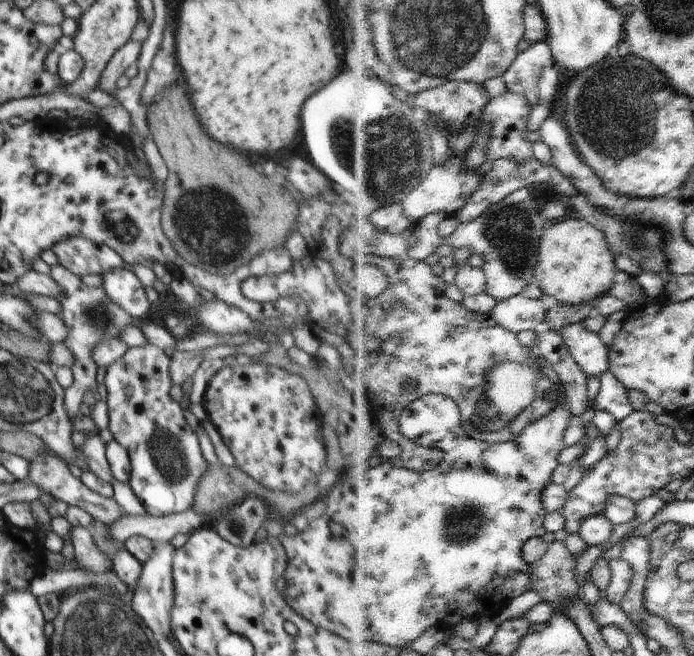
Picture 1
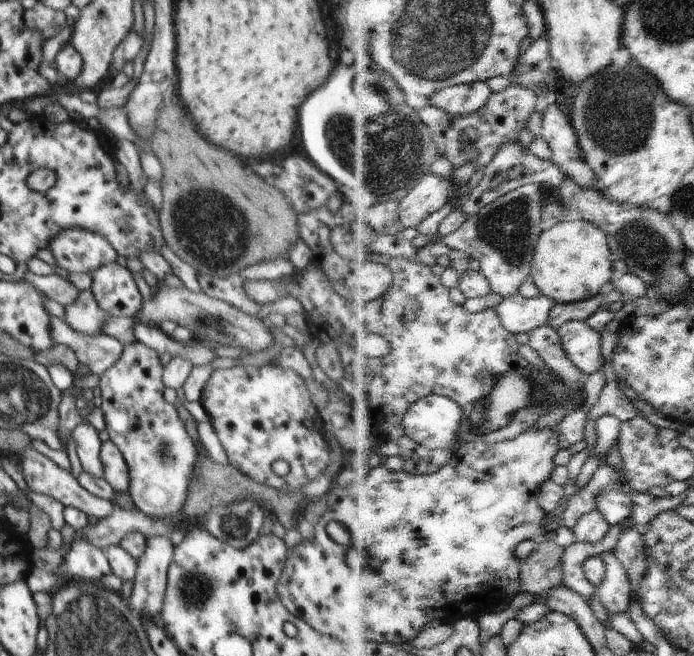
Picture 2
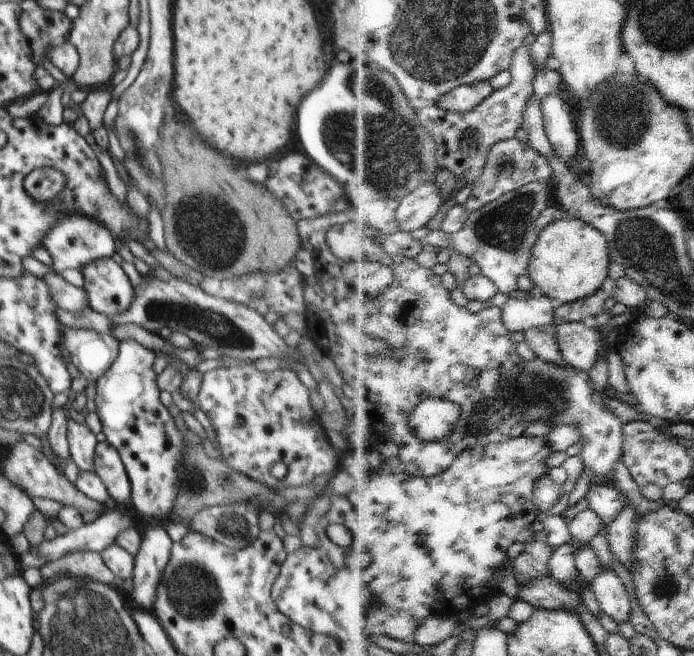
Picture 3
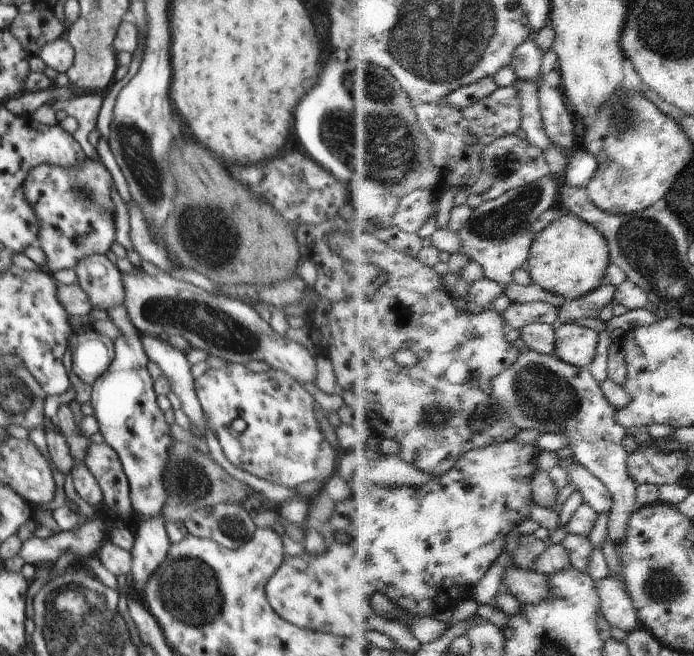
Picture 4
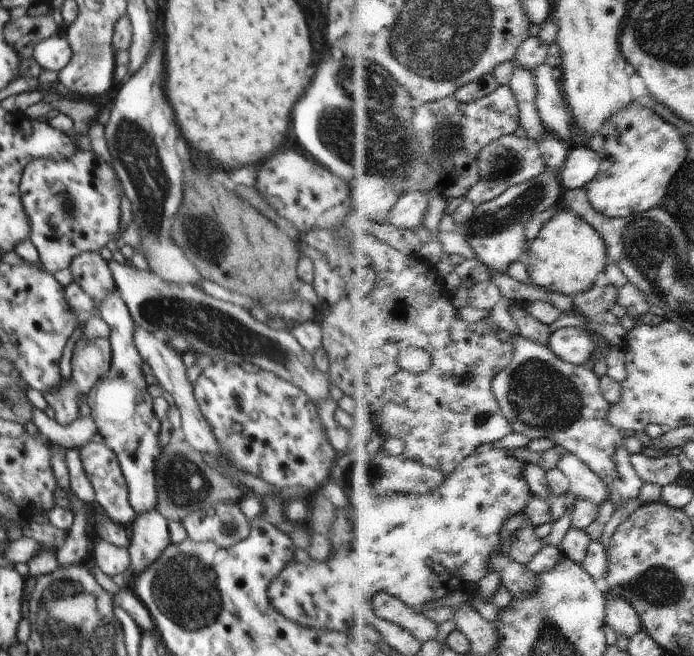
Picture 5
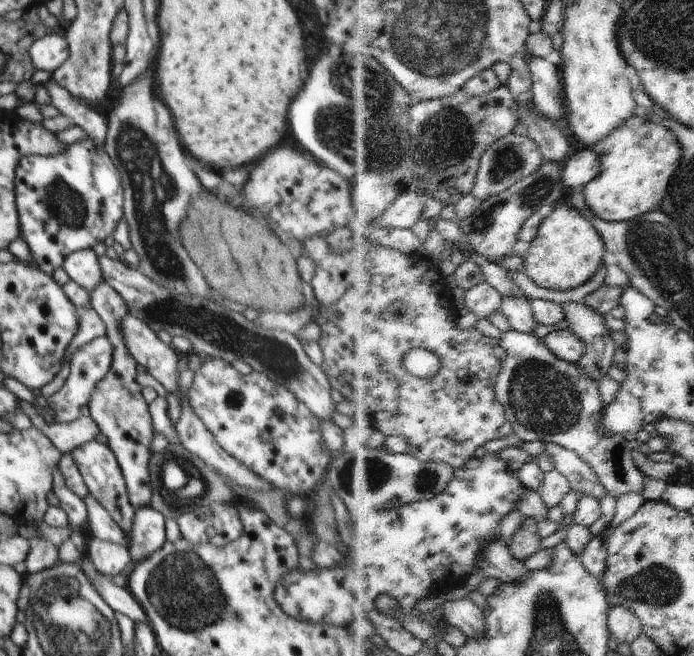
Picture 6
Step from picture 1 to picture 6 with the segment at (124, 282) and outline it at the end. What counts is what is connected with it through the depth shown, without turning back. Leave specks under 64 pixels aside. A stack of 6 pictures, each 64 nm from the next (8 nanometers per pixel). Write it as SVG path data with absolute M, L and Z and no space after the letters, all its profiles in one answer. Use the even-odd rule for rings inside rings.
M92 249L79 250L68 254L62 268L76 284L88 292L94 292L96 286L104 282L98 256Z

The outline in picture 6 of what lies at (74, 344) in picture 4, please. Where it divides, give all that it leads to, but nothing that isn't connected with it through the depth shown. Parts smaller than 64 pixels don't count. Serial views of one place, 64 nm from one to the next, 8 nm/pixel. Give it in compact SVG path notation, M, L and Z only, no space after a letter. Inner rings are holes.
M98 337L92 342L82 345L71 355L70 374L66 382L57 392L46 398L48 409L54 410L55 420L61 423L69 423L81 416L80 407L87 404L98 382L108 374L112 366L114 349L108 337Z

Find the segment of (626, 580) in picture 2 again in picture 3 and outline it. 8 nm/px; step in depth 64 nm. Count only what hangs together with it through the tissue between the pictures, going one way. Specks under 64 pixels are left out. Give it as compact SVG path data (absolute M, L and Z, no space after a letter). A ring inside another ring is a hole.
M606 523L602 532L596 536L596 540L591 542L597 550L599 558L605 564L606 572L594 582L592 588L595 591L600 608L607 615L611 616L615 622L620 625L632 620L632 595L626 588L626 582L622 580L620 574L612 568L610 561L615 557L611 549L611 540L609 539L609 529Z

